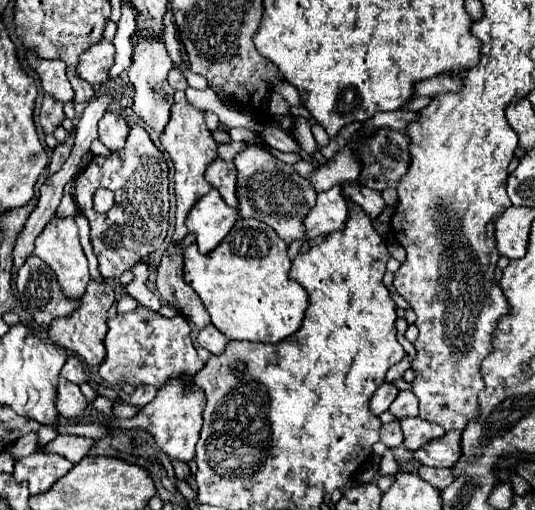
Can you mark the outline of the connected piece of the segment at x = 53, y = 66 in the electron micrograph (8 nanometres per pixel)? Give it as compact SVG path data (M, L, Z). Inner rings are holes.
M27 53L29 57L29 63L33 69L37 69L39 77L41 77L41 85L43 85L43 91L49 93L55 101L59 103L71 103L73 97L75 97L75 91L67 79L67 73L65 73L65 63L55 59L55 61L45 61L45 59L39 59L37 55L33 53Z

